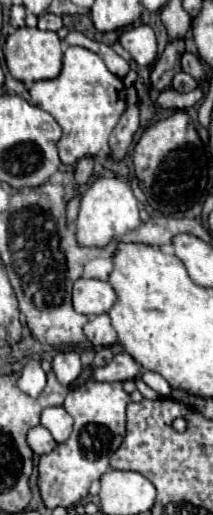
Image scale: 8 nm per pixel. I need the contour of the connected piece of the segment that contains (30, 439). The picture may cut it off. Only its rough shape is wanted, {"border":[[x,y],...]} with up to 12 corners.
{"border":[[33,427],[27,443],[37,455],[57,445],[45,427]]}

